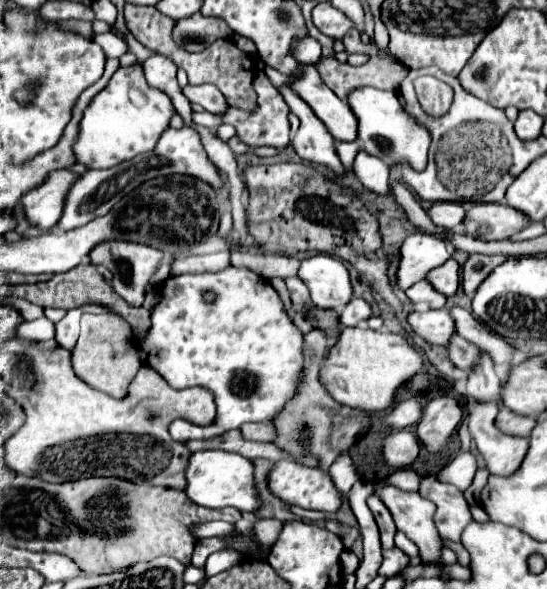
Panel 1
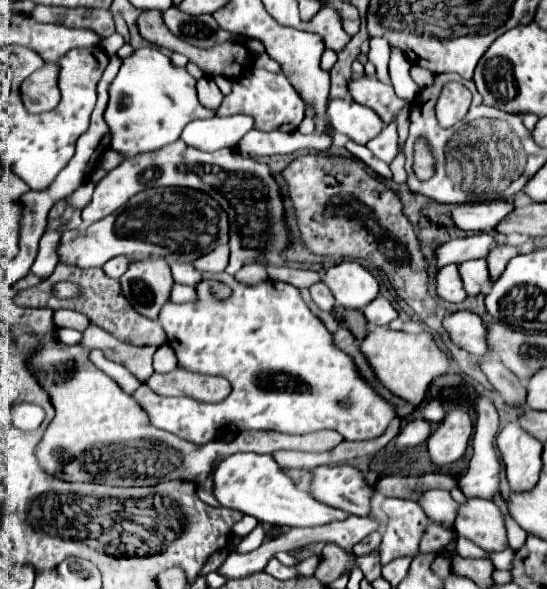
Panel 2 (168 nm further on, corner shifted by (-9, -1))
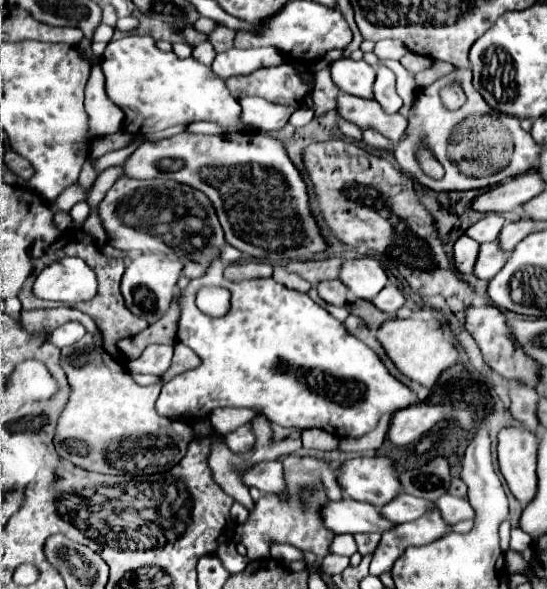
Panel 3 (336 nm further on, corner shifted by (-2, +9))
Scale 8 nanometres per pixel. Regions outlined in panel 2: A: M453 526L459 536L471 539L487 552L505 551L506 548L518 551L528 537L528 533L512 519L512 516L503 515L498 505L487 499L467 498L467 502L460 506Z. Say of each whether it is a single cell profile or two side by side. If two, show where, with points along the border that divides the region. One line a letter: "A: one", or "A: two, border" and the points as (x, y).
A: two, border (505, 516), (504, 524), (509, 547)

